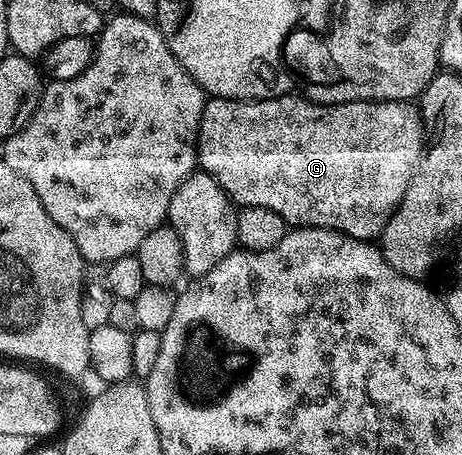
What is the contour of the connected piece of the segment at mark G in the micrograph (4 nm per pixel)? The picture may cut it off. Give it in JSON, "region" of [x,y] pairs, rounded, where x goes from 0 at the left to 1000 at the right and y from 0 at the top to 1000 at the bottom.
{"region":[[[636,209],[587,220],[448,218],[429,279],[435,376],[452,382],[509,451],[597,462],[619,495],[636,501],[708,501],[773,527],[816,530],[909,365],[918,266],[907,231],[874,220],[680,229]]]}

